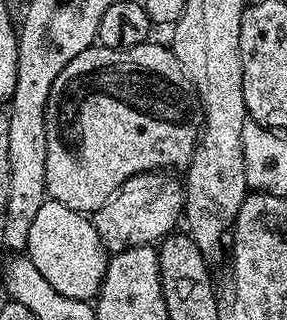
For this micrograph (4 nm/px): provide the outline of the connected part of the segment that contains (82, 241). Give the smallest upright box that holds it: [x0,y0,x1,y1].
[24,201,108,301]

